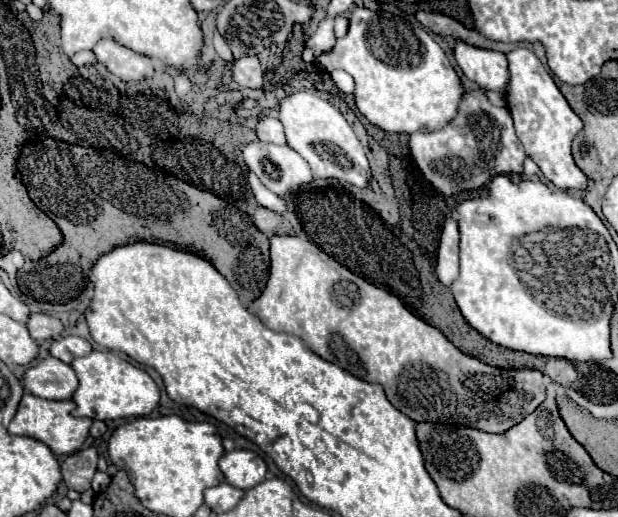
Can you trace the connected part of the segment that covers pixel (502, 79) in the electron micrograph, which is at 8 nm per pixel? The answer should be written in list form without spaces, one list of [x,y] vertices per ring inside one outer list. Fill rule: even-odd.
[[[457,41],[453,47],[453,57],[461,67],[463,75],[475,81],[479,87],[489,91],[505,91],[509,73],[505,53],[481,49],[463,41]]]

